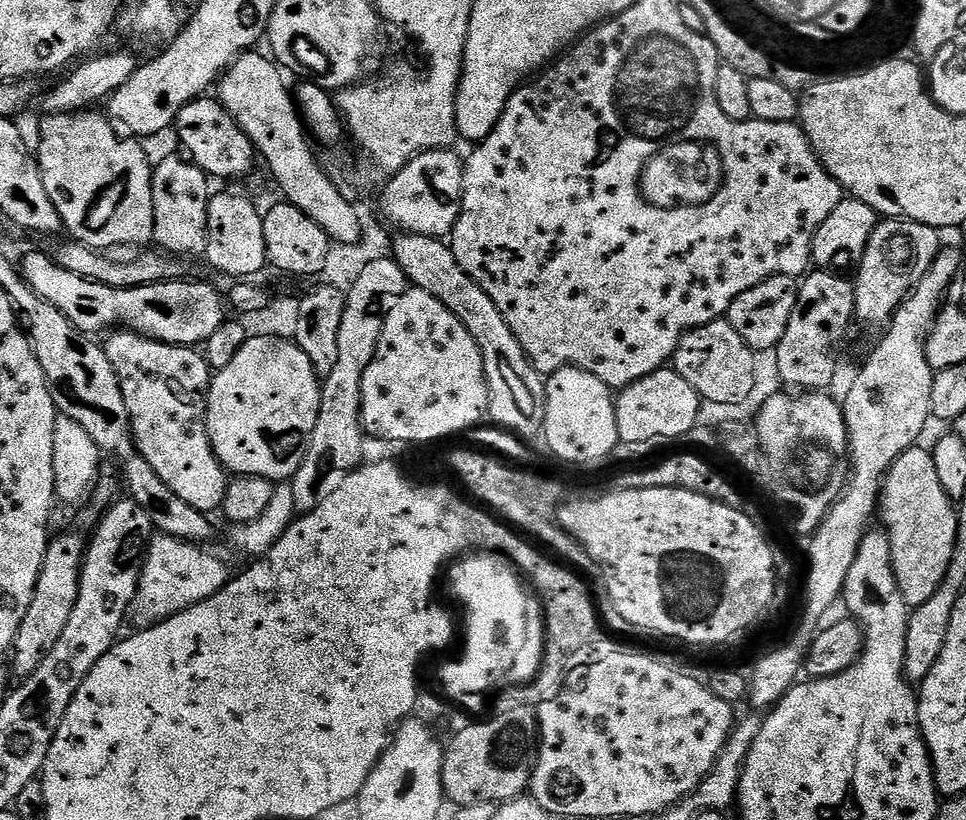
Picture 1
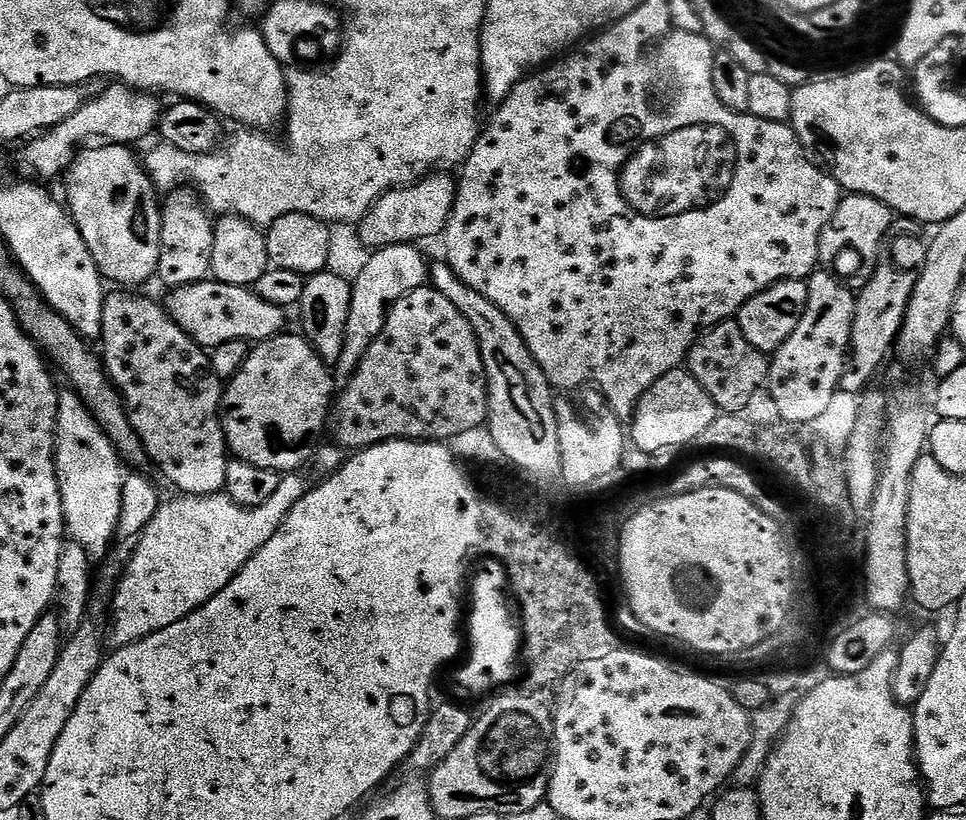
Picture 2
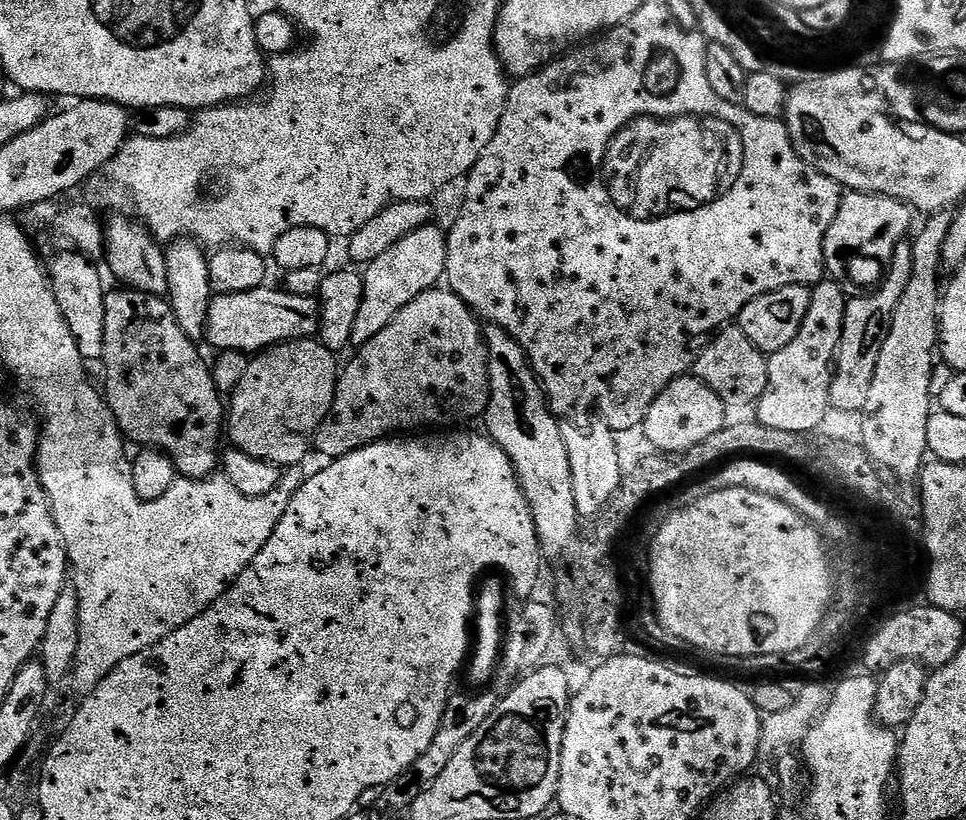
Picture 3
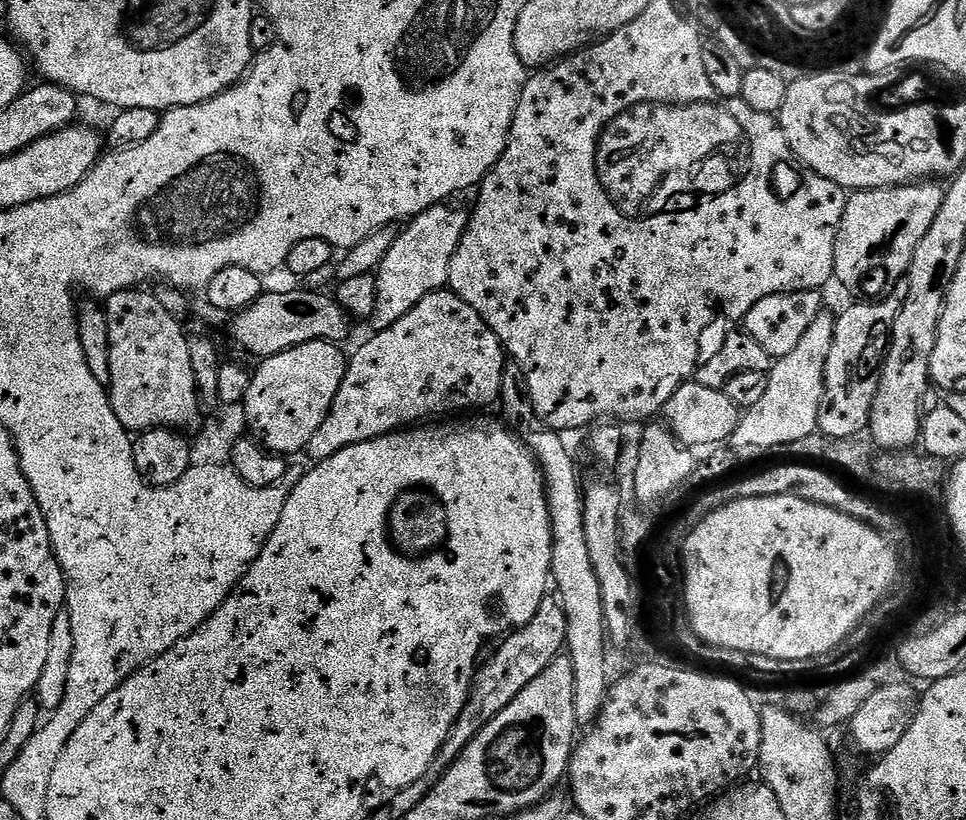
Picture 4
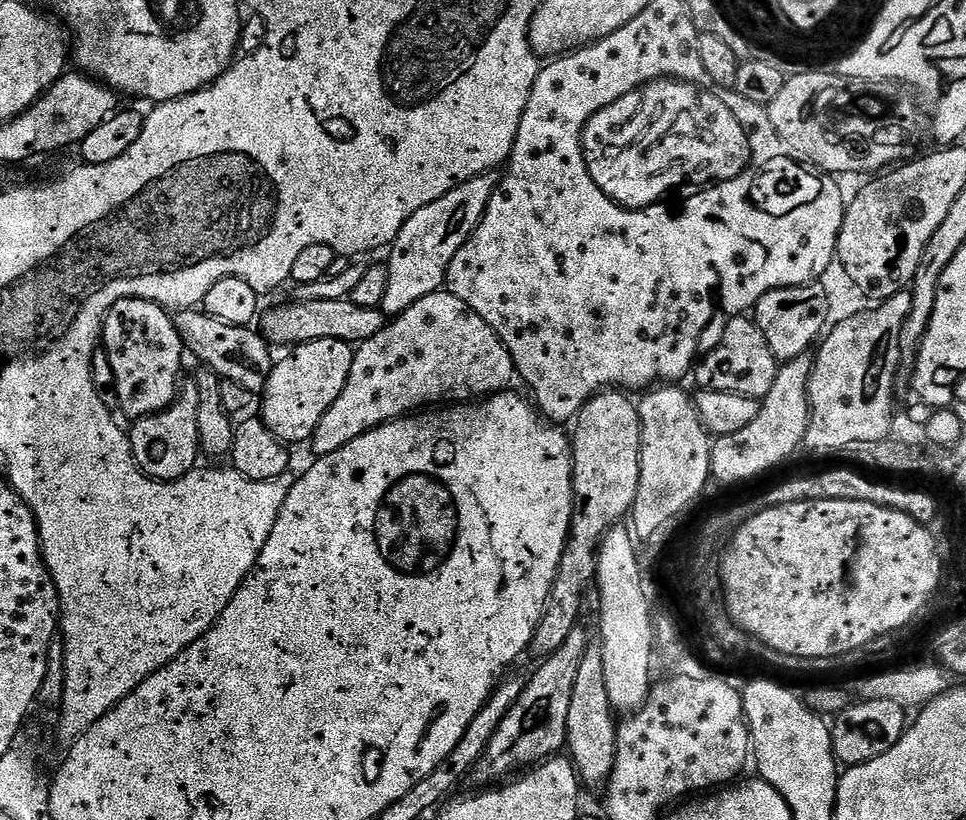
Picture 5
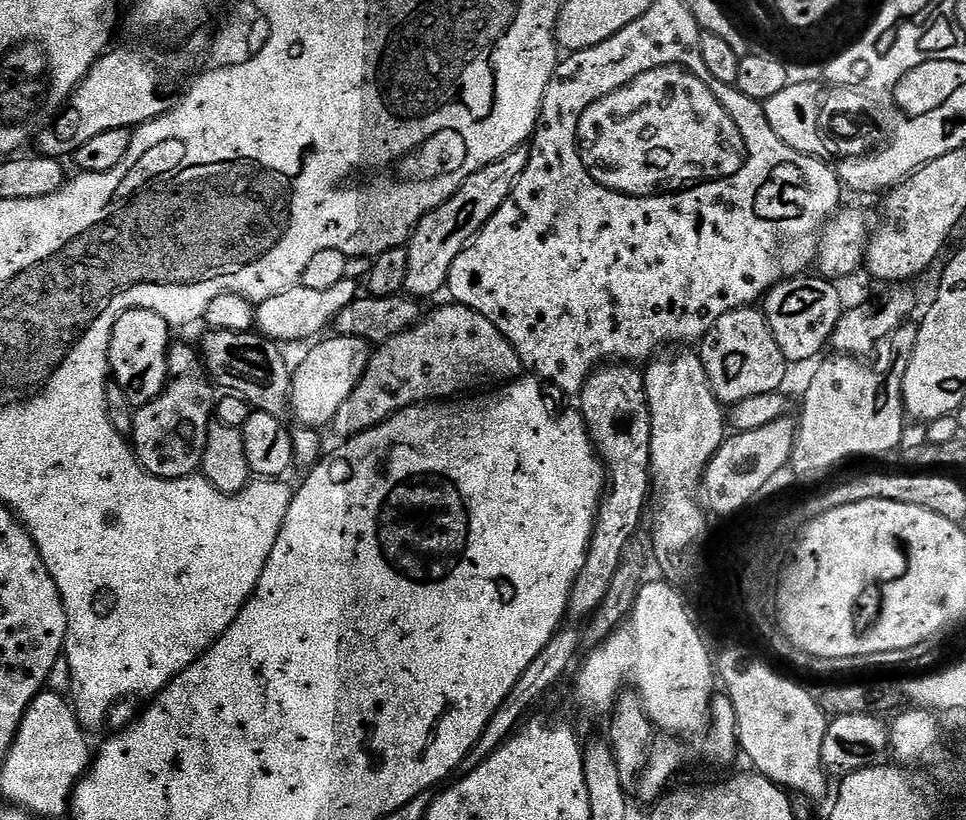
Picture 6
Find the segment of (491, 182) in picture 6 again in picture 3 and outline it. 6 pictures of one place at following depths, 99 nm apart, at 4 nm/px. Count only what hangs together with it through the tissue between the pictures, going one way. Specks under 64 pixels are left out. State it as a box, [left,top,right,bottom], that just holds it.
[352,223,448,346]

